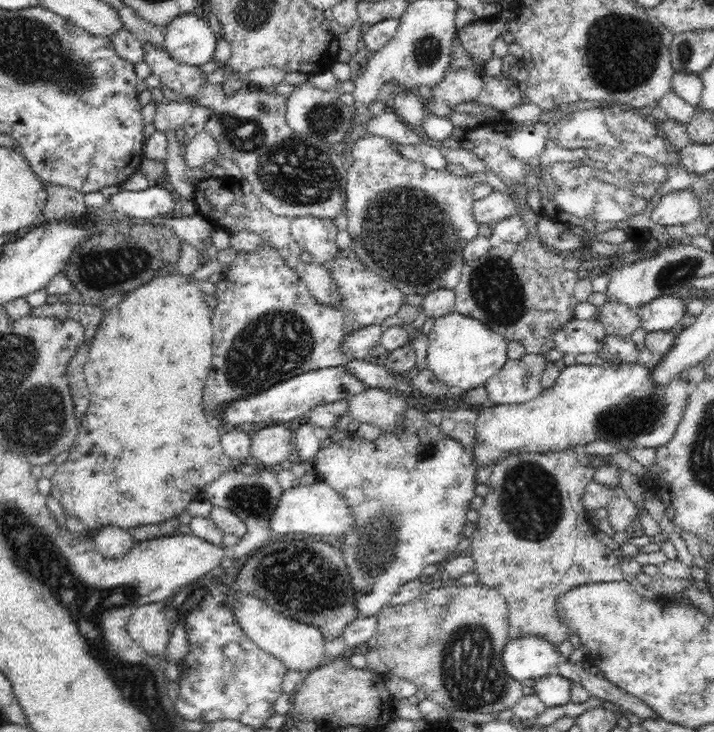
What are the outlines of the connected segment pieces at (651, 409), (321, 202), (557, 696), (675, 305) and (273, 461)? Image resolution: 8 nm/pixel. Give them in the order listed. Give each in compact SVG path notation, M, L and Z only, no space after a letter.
M638 361L630 362L630 364L615 362L607 368L600 365L576 363L572 366L566 366L561 370L560 376L558 376L558 380L556 380L556 384L554 384L554 386L546 388L546 390L543 390L539 396L536 396L533 400L526 402L525 404L501 406L487 404L482 408L479 408L477 425L475 428L475 439L471 446L468 447L471 452L473 462L475 462L476 466L488 466L488 464L493 464L494 466L498 464L498 462L506 460L510 454L522 454L522 452L560 452L562 450L572 449L576 444L585 446L589 442L599 440L608 441L615 445L626 447L626 450L634 447L656 448L666 444L674 434L675 428L678 426L678 421L681 419L684 409L688 406L688 400L693 386L686 381L686 376L684 374L678 374L672 382L668 382L668 384L664 384L664 386L658 386L657 384L653 384L649 377L651 375L651 370L652 369L638 363Z
M142 43L143 60L148 63L151 74L160 78L161 85L188 99L196 99L196 105L212 111L210 120L202 128L218 142L220 154L240 168L243 178L252 185L253 193L267 210L290 219L316 216L334 220L342 212L345 198L340 190L347 176L343 164L345 149L291 130L286 121L284 96L252 86L244 86L234 96L228 96L221 83L212 83L204 77L200 67L180 64L165 46Z
M548 675L535 679L533 685L536 695L548 708L571 702L573 681L560 675Z
M682 293L670 296L659 296L636 308L641 327L646 332L660 332L662 330L678 330L680 320L687 312L686 302Z
M273 423L256 432L251 432L249 453L262 467L278 469L287 460L293 447L293 431L287 424Z

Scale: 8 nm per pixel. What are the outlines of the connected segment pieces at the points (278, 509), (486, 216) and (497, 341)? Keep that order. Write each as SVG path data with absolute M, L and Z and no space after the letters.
M322 481L307 486L298 485L283 490L270 518L270 534L280 536L343 536L348 528L354 526L352 507L346 499L336 492L329 484Z
M493 191L483 200L474 201L472 205L473 219L478 224L495 224L516 213L516 206L510 192Z
M456 311L437 318L427 337L427 368L438 380L456 391L474 390L478 386L485 386L486 381L509 359L506 339L482 321L458 314Z

